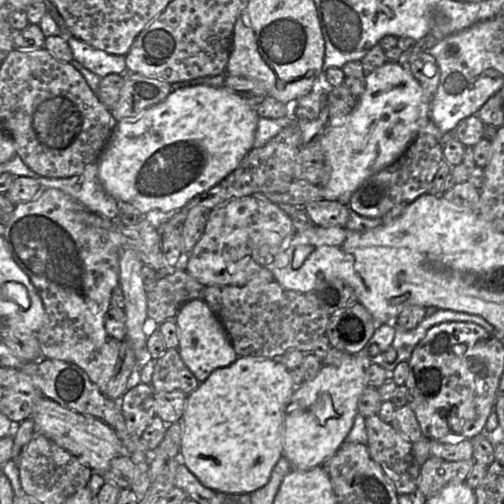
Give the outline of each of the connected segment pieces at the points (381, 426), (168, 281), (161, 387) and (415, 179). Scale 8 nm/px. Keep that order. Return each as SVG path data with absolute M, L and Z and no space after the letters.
M378 414L366 418L366 430L369 453L392 481L397 494L409 495L418 489L421 466L414 457L412 443Z
M174 268L167 275L158 275L155 281L145 286L148 318L157 324L174 320L186 302L203 298L205 288L184 268Z
M166 349L155 361L150 383L154 393L180 390L189 395L199 384L182 361L177 349Z
M430 120L394 163L372 175L350 196L350 211L365 218L382 218L396 205L410 204L427 194L440 164L444 161L442 135L443 133Z

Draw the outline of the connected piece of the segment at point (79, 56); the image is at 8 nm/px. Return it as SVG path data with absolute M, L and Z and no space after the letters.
M63 34L72 50L74 60L78 61L86 69L103 78L108 74L125 74L127 72L124 55L109 54L103 50L94 48L90 44L69 35Z

